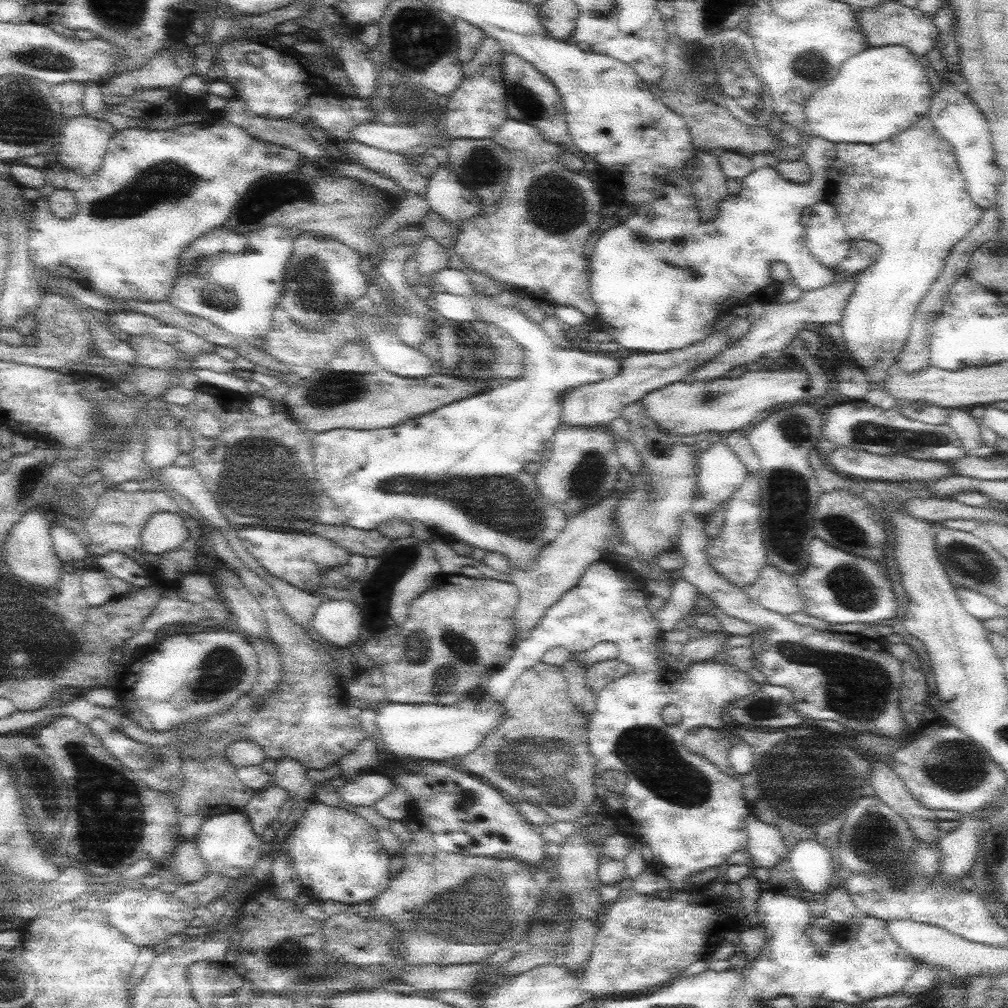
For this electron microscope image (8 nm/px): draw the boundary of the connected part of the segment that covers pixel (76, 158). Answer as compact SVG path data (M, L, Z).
M75 116L68 120L67 125L57 139L57 147L54 151L56 162L65 168L74 170L74 173L84 177L92 177L101 167L105 159L111 137L115 135L115 127L106 120L99 120L92 116Z

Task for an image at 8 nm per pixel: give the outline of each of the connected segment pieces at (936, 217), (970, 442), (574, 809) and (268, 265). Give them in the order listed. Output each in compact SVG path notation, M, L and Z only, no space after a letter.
M928 114L908 132L900 132L900 136L892 140L878 144L835 143L835 147L836 158L826 177L824 201L834 206L851 241L870 240L881 248L878 261L852 276L857 283L839 326L849 356L861 367L870 383L864 400L872 406L890 410L897 406L897 400L884 388L883 382L907 343L920 303L941 275L956 244L980 222L985 210L972 201L954 147L938 134Z
M951 408L949 423L956 431L956 434L962 441L962 446L967 450L967 455L970 452L979 453L981 449L985 448L982 434L980 433L979 421L976 417L972 417L968 410L960 408Z
M544 662L528 668L516 680L512 692L502 702L502 708L505 714L498 729L488 735L476 750L464 756L460 766L466 772L478 775L484 782L490 782L509 799L524 798L524 801L540 806L556 823L586 815L590 804L597 798L594 782L597 760L588 744L590 718L572 703L564 668Z
M280 225L248 234L223 227L205 232L180 255L179 273L168 301L182 312L208 318L244 337L252 348L262 349L263 336L272 330L274 309L284 290L286 262L294 254L296 239L291 229Z

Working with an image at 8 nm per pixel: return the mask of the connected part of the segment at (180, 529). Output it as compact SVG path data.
M178 509L158 512L144 527L141 541L144 550L152 554L164 554L180 548L189 537L184 515Z

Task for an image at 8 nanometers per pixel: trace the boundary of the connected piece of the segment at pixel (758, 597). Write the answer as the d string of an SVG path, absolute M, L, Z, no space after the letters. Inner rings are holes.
M768 563L755 580L744 590L760 606L788 616L804 612L805 600L796 584L796 579L780 568Z

